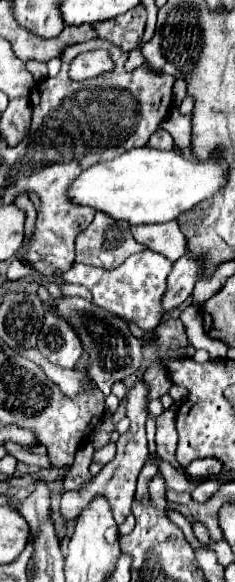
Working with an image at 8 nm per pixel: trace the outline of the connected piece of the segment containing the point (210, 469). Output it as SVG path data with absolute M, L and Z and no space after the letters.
M193 460L189 466L185 466L185 474L189 474L191 480L205 480L215 474L219 474L219 462L217 460Z

